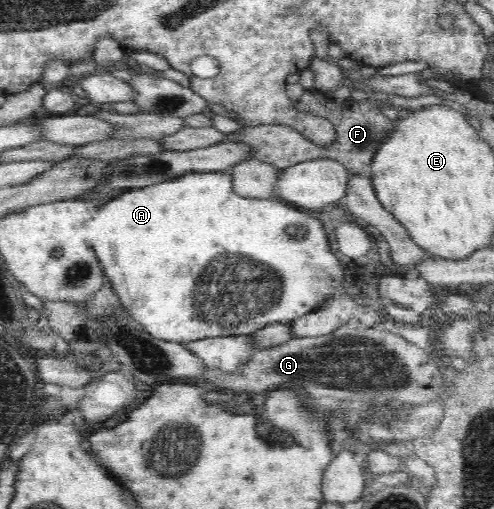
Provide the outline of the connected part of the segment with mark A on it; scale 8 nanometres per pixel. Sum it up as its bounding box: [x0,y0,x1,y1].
[86,171,345,344]

